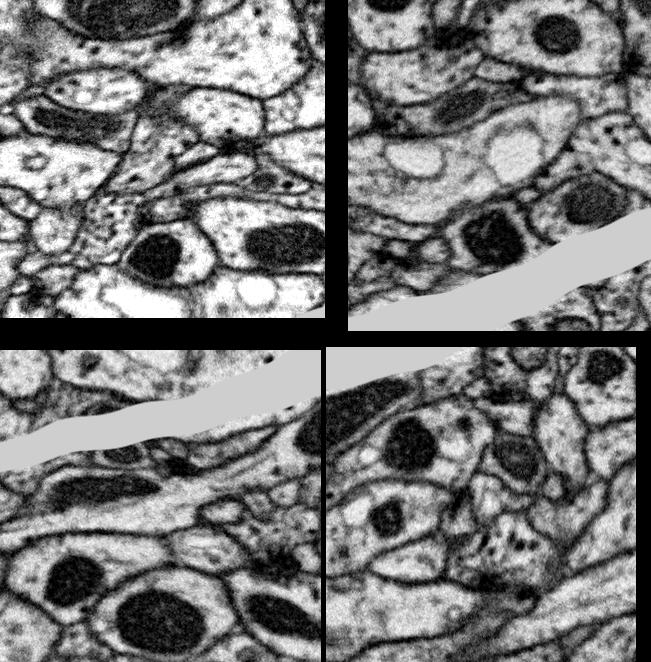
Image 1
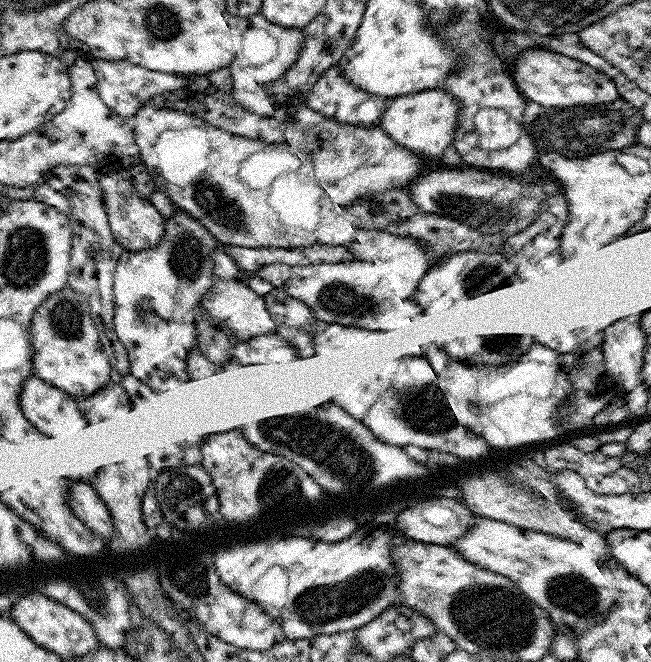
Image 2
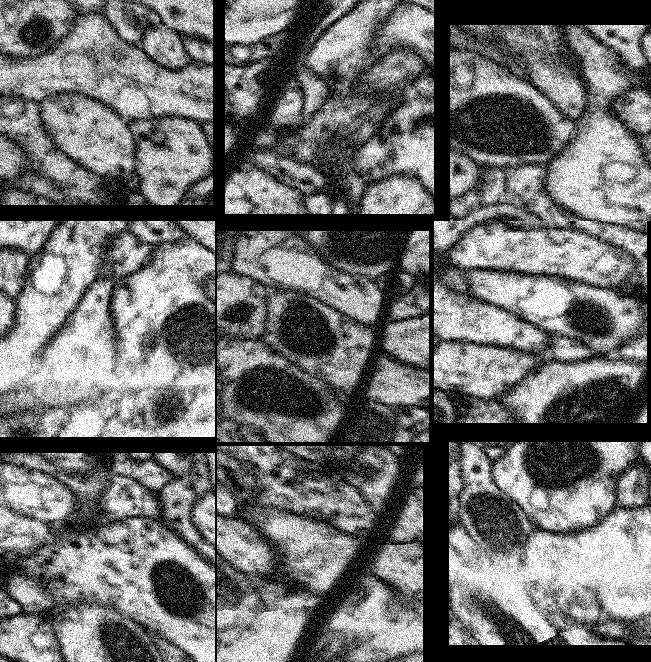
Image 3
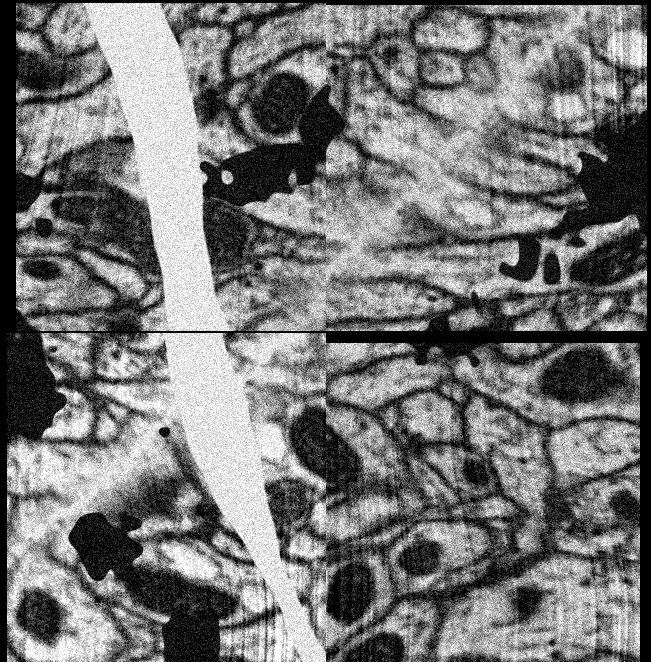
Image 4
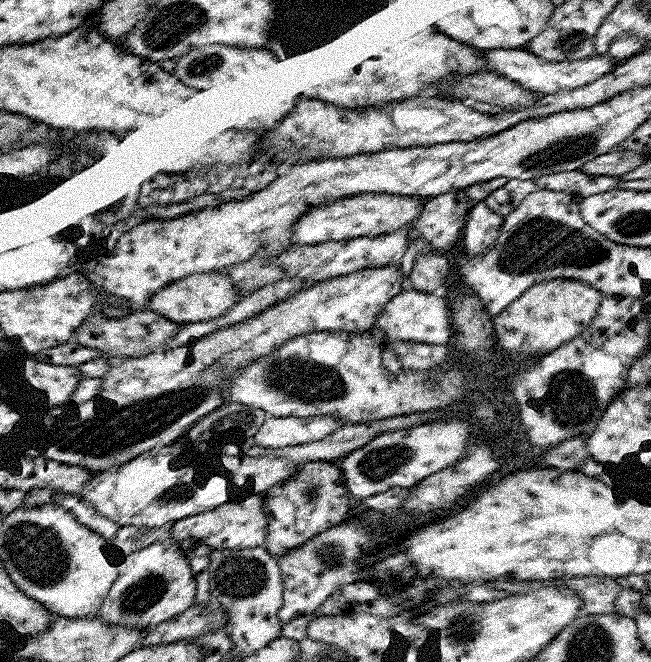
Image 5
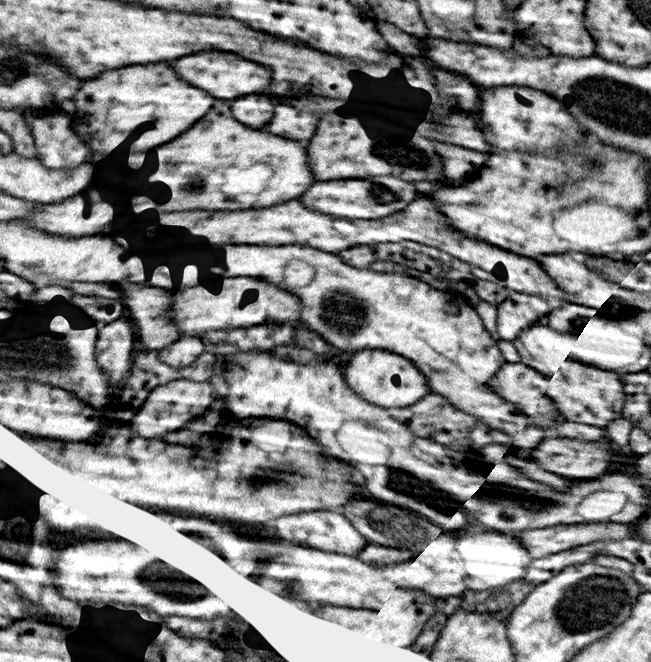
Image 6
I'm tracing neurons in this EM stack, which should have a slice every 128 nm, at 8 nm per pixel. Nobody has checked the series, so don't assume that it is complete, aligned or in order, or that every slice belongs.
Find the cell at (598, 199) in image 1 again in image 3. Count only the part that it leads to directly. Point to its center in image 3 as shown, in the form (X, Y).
(166, 47)

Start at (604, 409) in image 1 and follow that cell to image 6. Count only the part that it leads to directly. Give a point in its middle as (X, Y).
(37, 409)

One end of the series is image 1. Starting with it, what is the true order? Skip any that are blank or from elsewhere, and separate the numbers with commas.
1, 2, 3, 4, 5, 6

